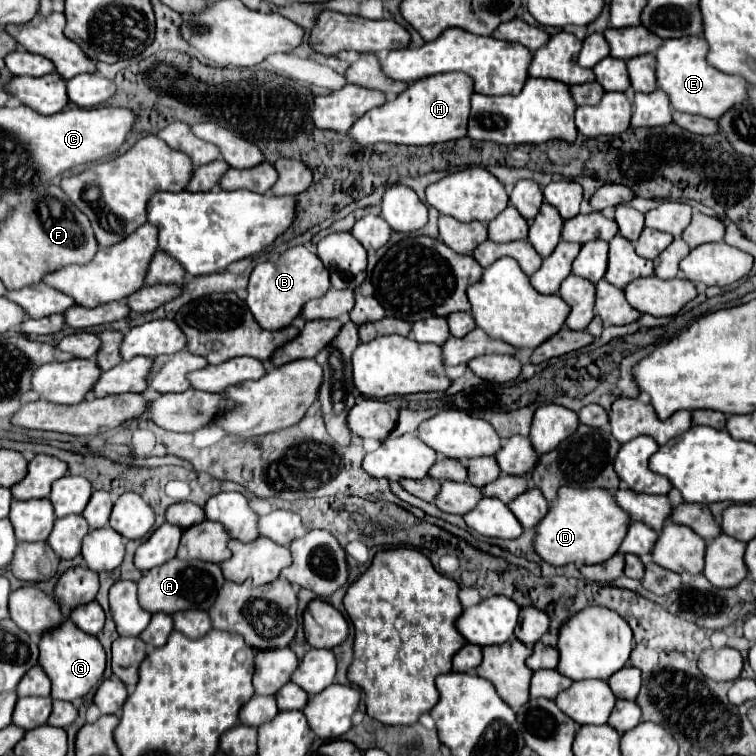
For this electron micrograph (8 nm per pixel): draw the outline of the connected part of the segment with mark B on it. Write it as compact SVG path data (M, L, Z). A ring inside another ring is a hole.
M297 245L281 253L275 261L263 261L255 265L249 277L249 295L245 303L259 325L263 325L265 329L279 329L283 325L289 325L301 313L303 303L321 297L323 293L327 293L329 287L329 273L319 257L311 253L305 245Z

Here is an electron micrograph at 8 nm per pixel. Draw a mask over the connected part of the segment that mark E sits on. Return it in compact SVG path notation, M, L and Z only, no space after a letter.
M687 35L679 39L665 39L657 57L657 87L669 95L671 107L683 113L695 113L711 119L719 119L731 105L747 97L747 83L739 75L725 75L705 61L707 41L701 35Z

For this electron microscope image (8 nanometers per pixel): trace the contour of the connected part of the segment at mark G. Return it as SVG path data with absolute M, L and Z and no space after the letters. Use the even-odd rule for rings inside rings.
M71 619L59 625L59 629L45 633L41 637L39 651L41 651L39 663L53 683L53 689L51 689L53 699L73 701L77 697L85 697L93 687L101 683L101 677L105 671L105 651L97 641L97 637L83 633L77 625L73 625Z

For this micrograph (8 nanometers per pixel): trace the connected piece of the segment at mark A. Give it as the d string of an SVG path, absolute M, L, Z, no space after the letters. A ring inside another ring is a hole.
M175 557L143 573L143 577L137 583L139 603L149 613L169 613L169 615L183 609L209 609L215 603L217 593L223 587L223 583L225 583L225 577L219 565Z

